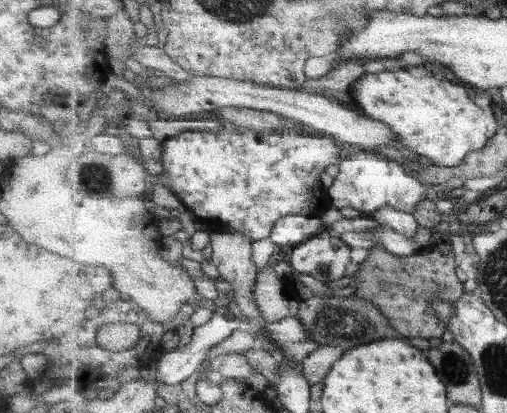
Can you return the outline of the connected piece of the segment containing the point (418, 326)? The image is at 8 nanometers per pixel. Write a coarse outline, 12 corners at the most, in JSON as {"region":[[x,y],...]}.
{"region":[[370,250],[357,297],[411,339],[443,337],[432,304],[463,293],[455,251]]}

